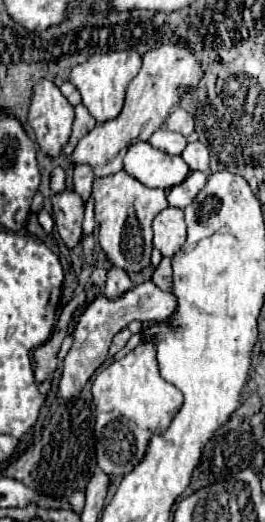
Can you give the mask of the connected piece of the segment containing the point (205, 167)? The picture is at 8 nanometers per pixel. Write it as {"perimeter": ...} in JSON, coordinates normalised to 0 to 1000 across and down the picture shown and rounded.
{"perimeter":[[[758,272],[706,276],[706,284],[691,287],[683,303],[713,318],[713,326],[751,326],[751,330],[789,333],[789,287]]]}

